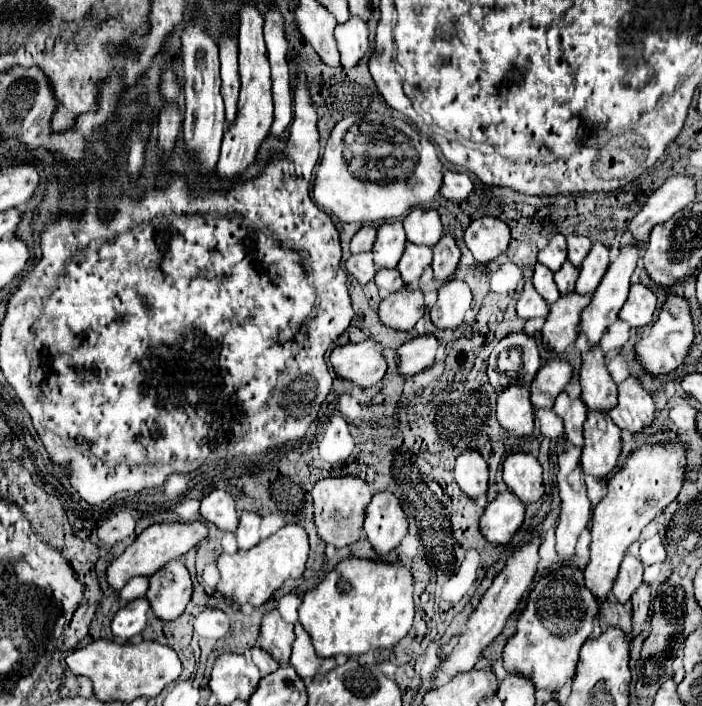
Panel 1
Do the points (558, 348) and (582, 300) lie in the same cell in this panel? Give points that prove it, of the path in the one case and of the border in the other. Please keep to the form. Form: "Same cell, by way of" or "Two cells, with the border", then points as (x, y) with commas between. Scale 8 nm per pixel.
Same cell, by way of (561, 344), (569, 325)

